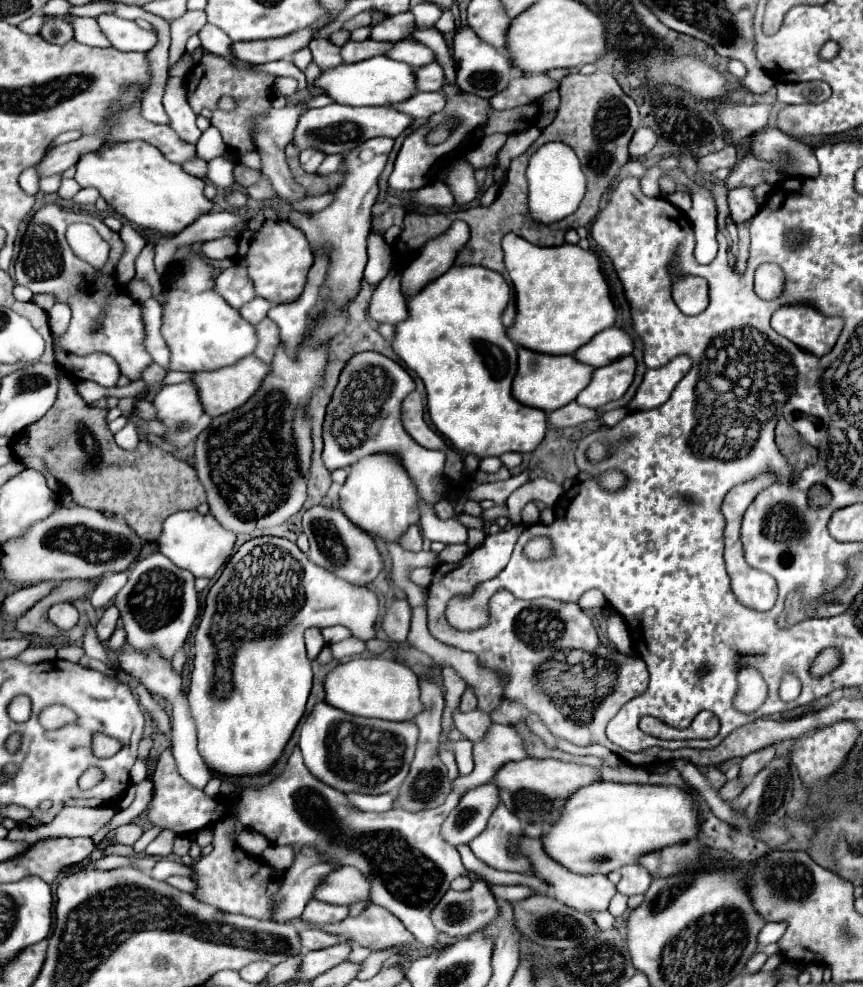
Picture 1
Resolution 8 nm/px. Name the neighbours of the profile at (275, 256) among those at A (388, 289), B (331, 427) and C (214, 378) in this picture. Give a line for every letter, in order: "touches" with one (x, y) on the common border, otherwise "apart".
A: apart
B: apart
C: apart

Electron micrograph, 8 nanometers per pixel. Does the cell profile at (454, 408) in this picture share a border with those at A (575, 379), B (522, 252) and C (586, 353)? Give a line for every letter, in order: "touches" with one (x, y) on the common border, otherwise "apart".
A: touches (514, 397)
B: touches (509, 338)
C: apart

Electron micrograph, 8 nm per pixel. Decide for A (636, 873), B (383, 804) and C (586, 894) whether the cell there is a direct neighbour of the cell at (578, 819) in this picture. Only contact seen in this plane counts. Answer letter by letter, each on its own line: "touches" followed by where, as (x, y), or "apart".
A: touches (626, 865)
B: apart
C: touches (563, 866)

